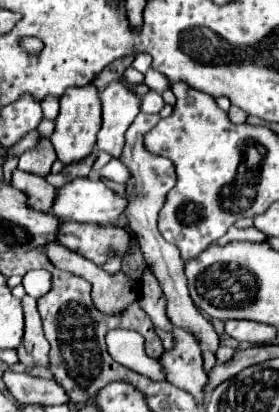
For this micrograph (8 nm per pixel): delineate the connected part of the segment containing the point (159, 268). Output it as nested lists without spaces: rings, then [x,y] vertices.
[[[140,113],[134,123],[130,125],[130,129],[126,131],[126,145],[124,151],[120,155],[120,161],[128,167],[130,171],[130,179],[126,183],[126,199],[128,199],[128,225],[130,225],[130,233],[134,237],[134,241],[138,243],[148,269],[154,273],[154,277],[160,283],[160,289],[164,293],[166,299],[166,315],[172,321],[174,327],[188,327],[188,331],[192,331],[192,335],[196,335],[196,339],[200,339],[200,345],[208,345],[208,349],[212,353],[218,351],[218,333],[214,331],[212,323],[194,307],[188,287],[186,287],[186,277],[184,277],[184,261],[178,253],[178,249],[170,243],[166,243],[158,229],[156,229],[156,217],[160,207],[164,205],[164,199],[168,195],[168,191],[174,187],[176,183],[176,173],[174,173],[174,165],[170,163],[170,159],[164,157],[156,157],[152,153],[148,153],[142,145],[142,137],[160,121],[160,115],[144,115]]]

